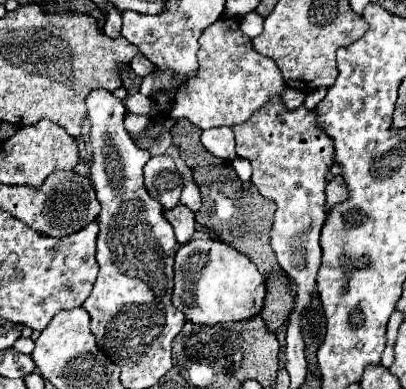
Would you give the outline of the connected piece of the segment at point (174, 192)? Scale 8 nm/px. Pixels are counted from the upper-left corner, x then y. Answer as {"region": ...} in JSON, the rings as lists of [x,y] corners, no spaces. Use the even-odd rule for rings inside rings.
{"region":[[[168,154],[152,156],[146,162],[144,184],[148,194],[154,200],[158,200],[164,210],[172,210],[178,204],[178,198],[182,192],[182,176]]]}

